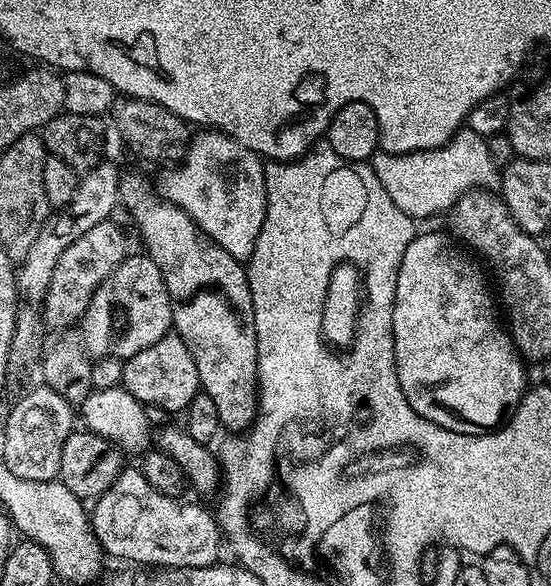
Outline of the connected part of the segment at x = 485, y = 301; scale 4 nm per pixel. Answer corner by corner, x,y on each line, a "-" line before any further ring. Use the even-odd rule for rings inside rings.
438,231
415,234
408,249
404,249
404,257
400,257
392,309
396,374
408,403
428,421
465,435
481,435
497,428
528,390
527,364
519,355
503,320
502,323
498,320
495,296
494,299
490,296
477,262
479,260
449,234
441,235

